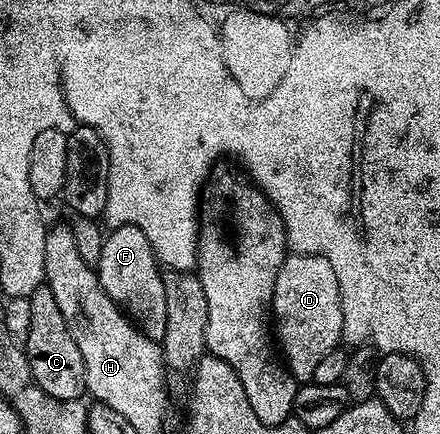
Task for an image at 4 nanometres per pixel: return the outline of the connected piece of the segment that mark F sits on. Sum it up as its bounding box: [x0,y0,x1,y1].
[95,225,167,341]

